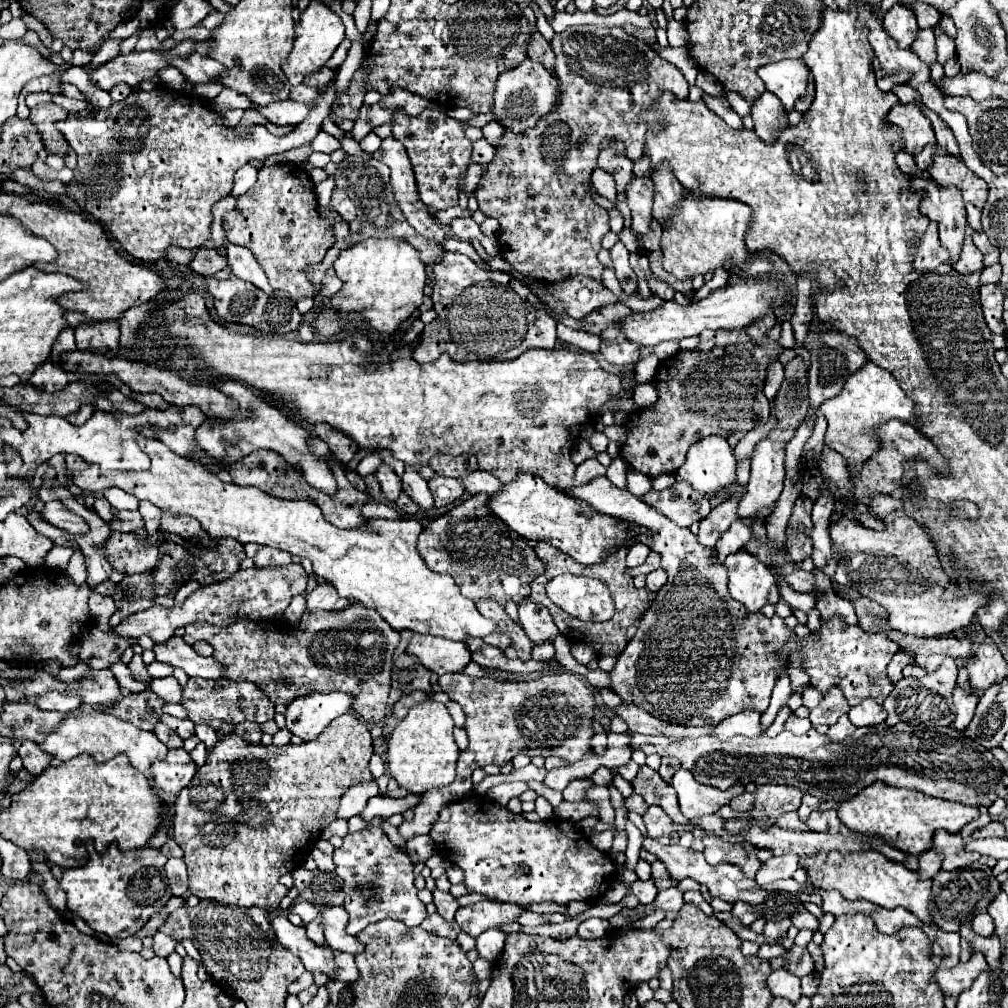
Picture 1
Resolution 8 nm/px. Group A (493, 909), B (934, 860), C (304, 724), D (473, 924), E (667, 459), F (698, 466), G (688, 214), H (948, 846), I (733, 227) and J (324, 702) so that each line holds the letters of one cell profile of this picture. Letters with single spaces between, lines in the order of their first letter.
A D
B
C J
E
F
G I
H

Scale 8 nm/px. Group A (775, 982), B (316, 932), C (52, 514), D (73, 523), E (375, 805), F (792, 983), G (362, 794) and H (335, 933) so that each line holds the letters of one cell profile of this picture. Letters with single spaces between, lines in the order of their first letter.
A F
B
C D
E
G
H

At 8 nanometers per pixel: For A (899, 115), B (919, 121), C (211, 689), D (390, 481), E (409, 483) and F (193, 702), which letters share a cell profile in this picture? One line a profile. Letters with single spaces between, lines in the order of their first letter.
A B
C F
D
E

